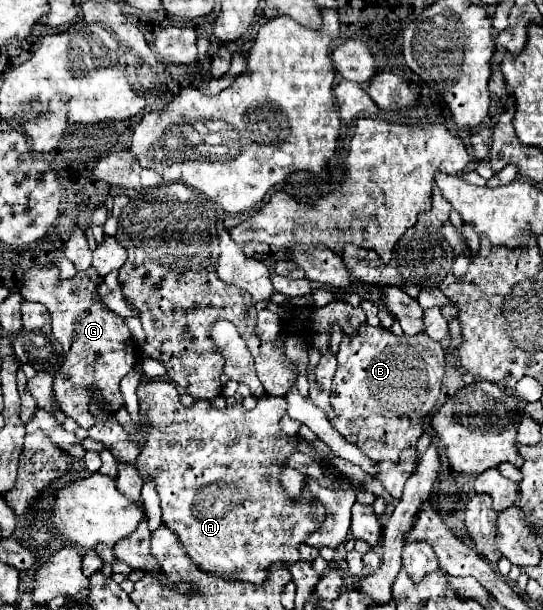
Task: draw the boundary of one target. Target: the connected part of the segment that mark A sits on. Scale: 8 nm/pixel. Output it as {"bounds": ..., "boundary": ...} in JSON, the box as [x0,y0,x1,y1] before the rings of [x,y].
{"bounds":[116,379,326,585],"boundary":[[[160,379],[140,383],[138,397],[142,419],[140,433],[136,433],[136,425],[124,407],[116,413],[116,419],[136,441],[146,437],[146,445],[136,459],[136,467],[144,479],[152,477],[156,481],[156,489],[162,501],[162,519],[178,535],[194,565],[214,575],[234,577],[260,585],[268,577],[268,569],[274,563],[300,561],[300,545],[310,533],[314,533],[314,529],[322,527],[326,509],[314,503],[314,497],[310,497],[306,489],[296,499],[292,499],[280,485],[282,467],[286,467],[288,457],[298,451],[298,435],[290,437],[282,433],[278,425],[286,415],[286,399],[266,395],[252,411],[244,411],[242,403],[216,409],[202,399],[185,407],[180,402],[174,383]]]}

